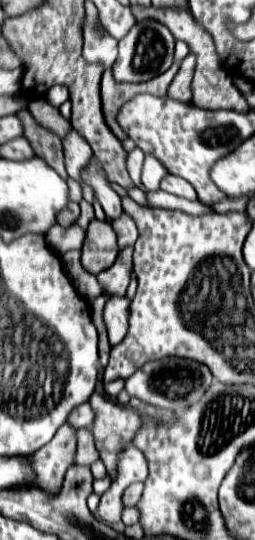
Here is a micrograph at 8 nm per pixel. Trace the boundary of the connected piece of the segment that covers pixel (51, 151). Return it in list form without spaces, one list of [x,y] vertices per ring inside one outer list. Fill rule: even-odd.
[[[29,109],[19,111],[21,115],[21,123],[25,125],[25,137],[29,137],[29,141],[33,141],[33,145],[37,145],[37,157],[45,157],[45,161],[49,161],[57,171],[65,173],[65,155],[63,155],[63,143],[61,137],[57,133],[53,133],[51,129],[43,127],[41,123],[37,123],[37,119],[29,113]]]

